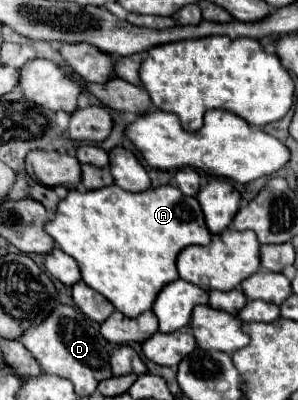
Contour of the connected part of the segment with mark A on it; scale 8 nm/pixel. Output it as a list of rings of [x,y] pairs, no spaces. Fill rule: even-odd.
[[[118,185],[84,193],[70,189],[68,195],[58,203],[54,217],[44,225],[44,229],[64,253],[76,259],[82,281],[90,289],[104,295],[116,307],[116,311],[124,313],[126,317],[138,317],[142,311],[152,309],[160,289],[178,279],[176,257],[184,247],[210,243],[210,233],[196,197],[186,197],[174,185],[162,185],[156,189],[150,187],[142,193],[128,193]]]

